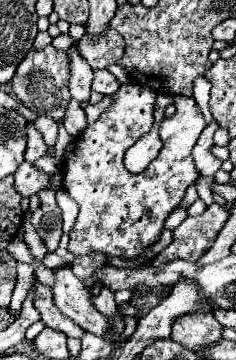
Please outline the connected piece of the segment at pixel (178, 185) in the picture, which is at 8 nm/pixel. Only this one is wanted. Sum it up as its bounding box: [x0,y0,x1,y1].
[63,82,205,260]

